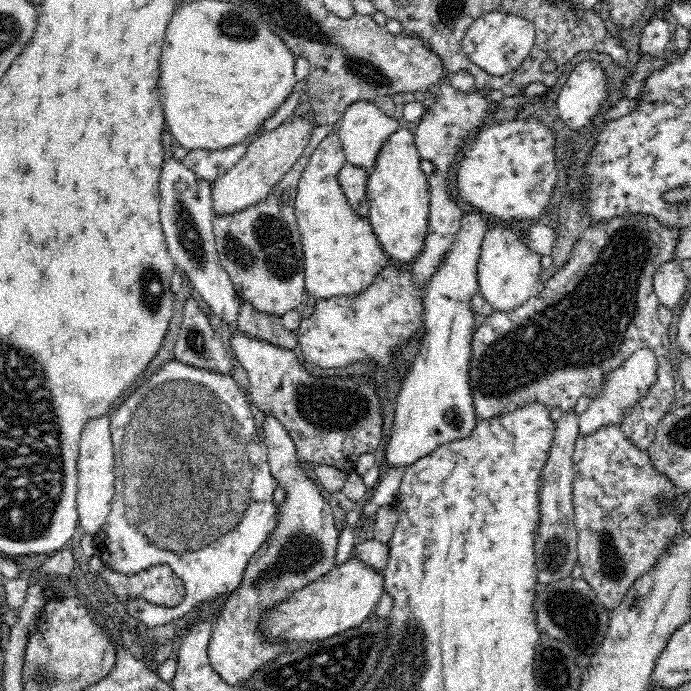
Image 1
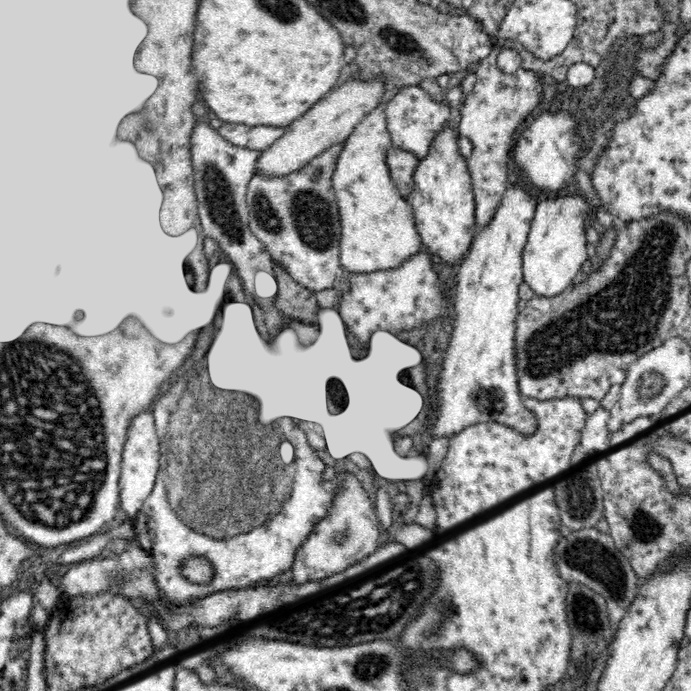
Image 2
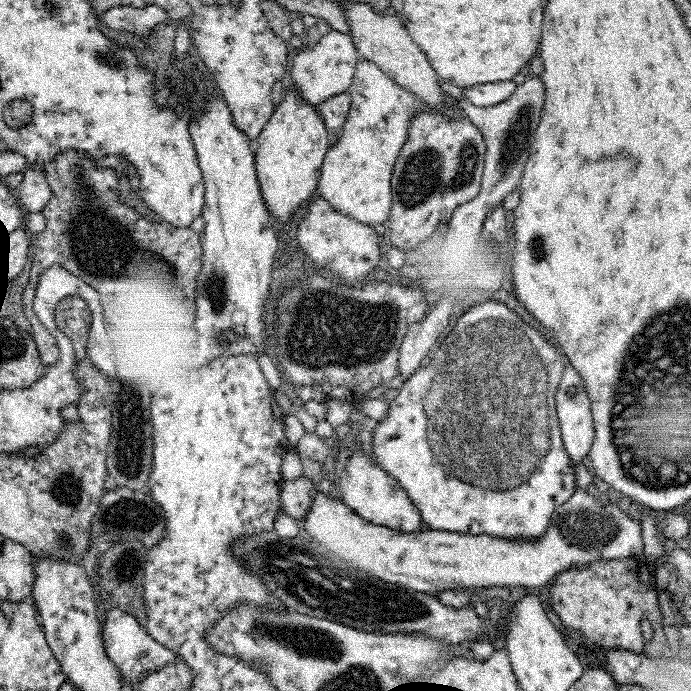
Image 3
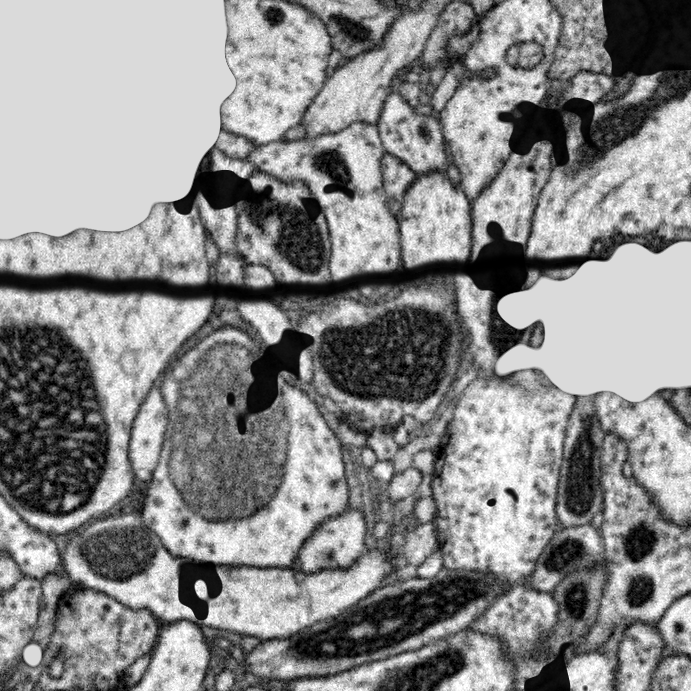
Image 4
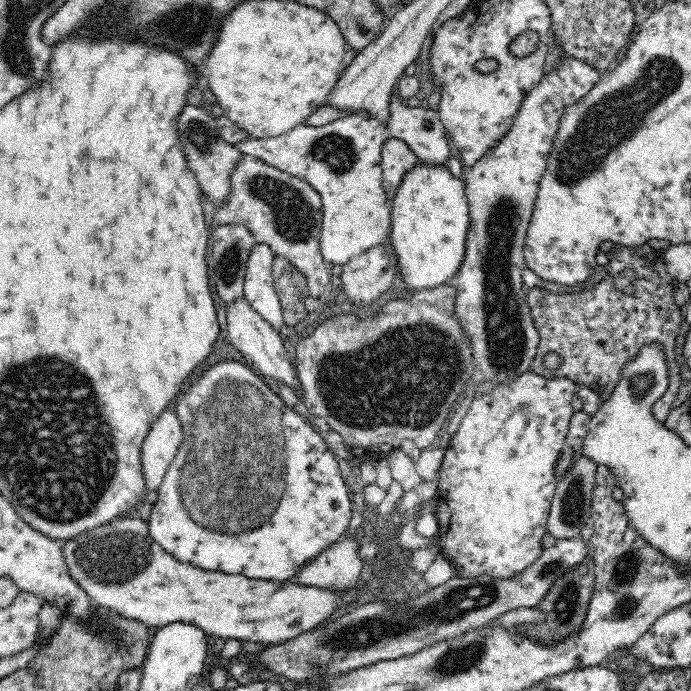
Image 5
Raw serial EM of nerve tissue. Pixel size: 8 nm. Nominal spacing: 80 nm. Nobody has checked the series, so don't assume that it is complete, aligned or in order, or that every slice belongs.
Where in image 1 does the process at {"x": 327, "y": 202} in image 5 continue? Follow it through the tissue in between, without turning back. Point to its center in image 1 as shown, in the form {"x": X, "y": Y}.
{"x": 342, "y": 255}

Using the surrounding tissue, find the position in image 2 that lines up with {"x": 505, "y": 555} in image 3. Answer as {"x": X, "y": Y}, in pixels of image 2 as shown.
{"x": 205, "y": 604}

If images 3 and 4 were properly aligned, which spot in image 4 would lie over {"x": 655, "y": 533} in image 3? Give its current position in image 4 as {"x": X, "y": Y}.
{"x": 55, "y": 556}

